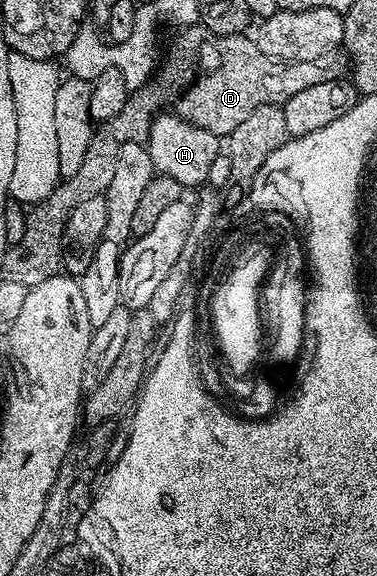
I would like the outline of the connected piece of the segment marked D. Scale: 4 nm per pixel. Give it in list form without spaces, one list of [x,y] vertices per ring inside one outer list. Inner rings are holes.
[[[200,24],[186,25],[180,32],[181,39],[165,66],[165,82],[158,84],[158,91],[150,88],[132,91],[123,108],[119,108],[117,115],[107,123],[114,143],[144,143],[149,137],[154,118],[162,109],[161,94],[165,98],[171,97],[176,86],[181,86],[181,91],[173,98],[172,113],[207,132],[227,136],[239,128],[239,124],[243,124],[243,120],[247,120],[255,108],[263,104],[281,106],[295,93],[332,83],[340,79],[337,77],[341,70],[345,72],[350,69],[348,57],[337,52],[317,62],[276,62],[274,58],[263,56],[256,41],[245,34],[219,36]]]

